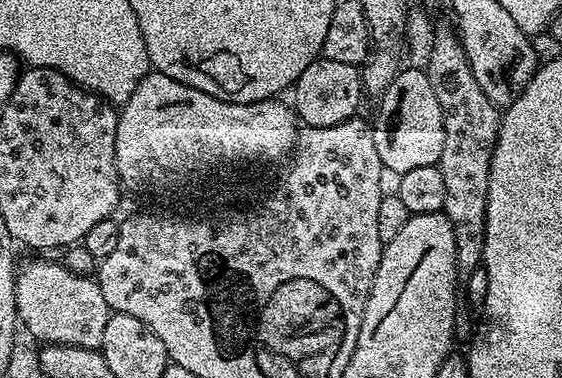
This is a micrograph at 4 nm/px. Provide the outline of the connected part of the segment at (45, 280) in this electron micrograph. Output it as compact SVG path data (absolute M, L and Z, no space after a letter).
M38 257L35 263L17 272L16 305L18 322L32 333L42 345L59 347L101 348L104 341L104 325L112 314L104 293L100 293L97 278L77 275L65 262L45 263Z

